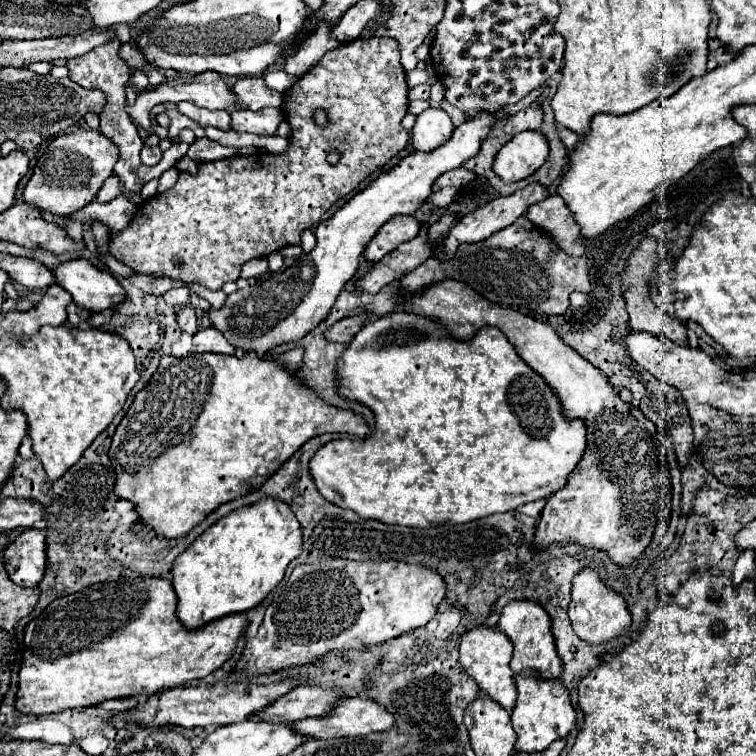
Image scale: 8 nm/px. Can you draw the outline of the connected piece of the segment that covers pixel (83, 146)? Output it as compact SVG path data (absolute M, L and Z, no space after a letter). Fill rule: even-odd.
M77 129L69 135L61 135L49 143L45 153L37 159L33 175L23 189L23 201L39 211L51 211L53 215L71 215L97 197L103 181L113 173L119 151L111 147L111 141L93 129Z

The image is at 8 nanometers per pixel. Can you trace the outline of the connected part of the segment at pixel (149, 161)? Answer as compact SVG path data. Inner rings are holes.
M143 147L141 149L141 163L143 165L157 165L163 157L163 151L159 147Z

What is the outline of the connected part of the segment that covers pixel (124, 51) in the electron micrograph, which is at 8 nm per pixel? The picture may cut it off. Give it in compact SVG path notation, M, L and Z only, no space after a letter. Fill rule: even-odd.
M123 43L121 49L119 49L119 57L131 67L131 69L141 69L147 65L147 59L143 57L143 53L139 49L135 49L133 45L129 43ZM137 59L137 61L135 61Z

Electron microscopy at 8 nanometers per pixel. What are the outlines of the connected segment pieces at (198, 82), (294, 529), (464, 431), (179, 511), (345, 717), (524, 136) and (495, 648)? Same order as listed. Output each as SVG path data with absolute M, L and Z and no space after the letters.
M205 71L205 73L199 73L199 75L193 75L193 73L191 73L191 75L179 75L179 77L175 77L175 79L167 81L167 83L151 89L151 91L143 91L141 95L137 95L133 107L127 105L127 111L129 111L129 115L131 115L135 121L139 121L139 125L147 131L148 135L153 135L155 132L151 129L150 111L155 105L165 103L165 101L171 101L171 103L191 101L191 103L195 103L197 107L205 107L205 109L213 109L213 111L219 111L219 109L223 109L223 111L247 109L243 103L239 103L237 95L231 91L231 87L225 83L225 79L223 79L219 73L215 73L215 71Z
M261 497L253 505L239 507L231 511L229 515L221 517L215 525L211 525L207 531L195 539L179 559L173 563L173 587L179 597L177 605L177 617L187 629L197 629L199 625L205 625L213 619L249 611L255 605L259 605L265 595L283 579L287 565L299 557L303 551L303 529L297 521L291 507L287 507L285 501L277 497Z
M397 311L393 315L379 317L375 321L369 321L351 341L351 345L345 349L341 361L339 361L339 393L347 399L363 401L367 407L375 413L375 433L367 439L336 439L325 447L321 447L313 459L311 459L311 475L315 477L319 493L339 505L353 509L355 513L365 513L361 517L365 519L379 519L383 523L397 523L397 525L411 525L411 527L429 527L433 523L467 523L471 519L481 519L493 513L503 513L521 507L523 503L537 501L543 497L553 495L567 483L567 475L575 469L575 463L579 463L583 451L585 451L585 435L587 425L583 419L569 419L563 411L563 405L555 391L549 387L549 383L533 371L513 349L513 345L507 341L507 337L501 331L492 326L480 328L475 337L469 341L457 341L449 337L449 333L439 327L437 323L417 317L407 311Z
M247 351L241 359L219 353L195 353L183 359L163 357L149 385L137 393L115 431L109 449L117 473L115 495L131 499L141 523L149 525L157 535L179 537L203 521L219 503L259 489L303 443L323 433L367 437L369 425L363 415L329 405L277 359L259 357L255 351Z
M371 697L343 699L343 703L339 703L339 707L335 707L331 715L301 719L295 723L299 731L315 739L357 737L373 731L387 731L393 725L395 725L395 717Z
M521 131L501 147L493 171L503 181L519 181L535 173L547 159L549 143L539 131Z
M479 627L479 629L471 629L461 637L461 645L459 645L459 665L465 669L465 673L479 685L479 689L483 693L487 693L493 701L497 701L503 709L511 711L515 707L515 677L509 669L509 661L511 661L511 641L503 635L503 631L499 629L491 629L491 627Z

